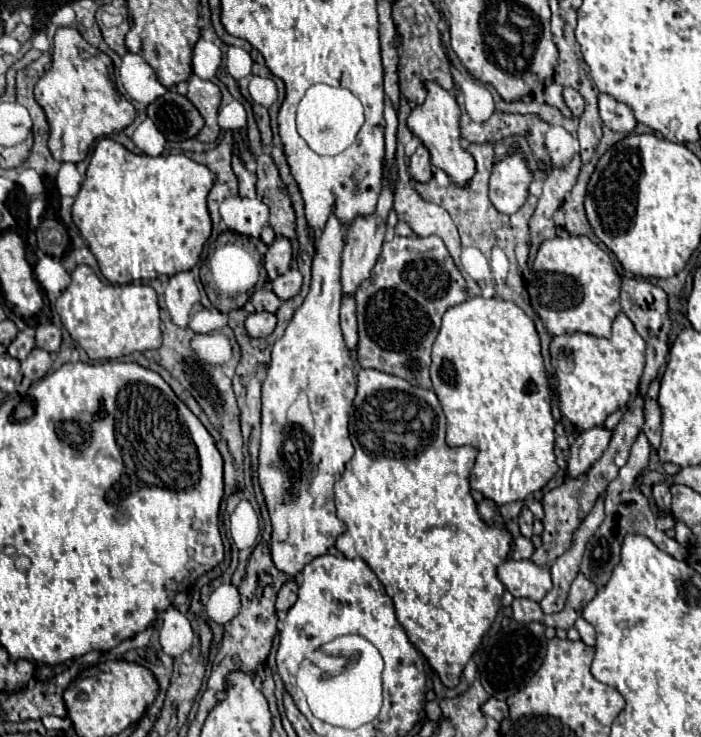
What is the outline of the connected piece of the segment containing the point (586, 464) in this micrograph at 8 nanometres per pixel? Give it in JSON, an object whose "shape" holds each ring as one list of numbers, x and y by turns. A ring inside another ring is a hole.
{"shape":[[594,426,590,430,580,432,576,442,570,446,570,458,568,458,568,474,580,476,584,474,608,448,612,438,612,430,604,426]]}

